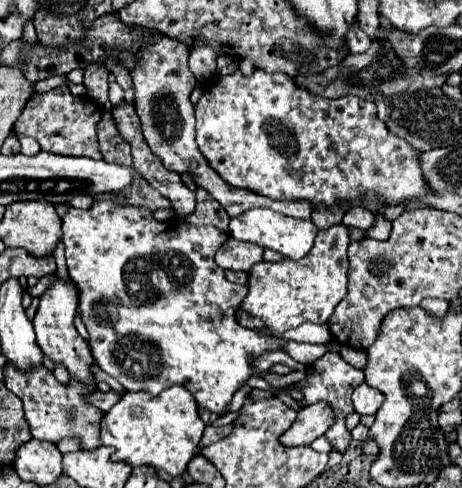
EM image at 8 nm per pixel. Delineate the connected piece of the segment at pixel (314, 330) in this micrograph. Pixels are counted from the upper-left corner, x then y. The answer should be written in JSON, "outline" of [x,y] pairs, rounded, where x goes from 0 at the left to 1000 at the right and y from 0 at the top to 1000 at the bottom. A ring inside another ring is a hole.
{"outline":[[[656,664],[643,668],[639,676],[621,676],[621,684],[613,684],[613,697],[626,701],[669,701],[669,705],[708,705],[716,701],[716,680],[708,676],[708,664]]]}

